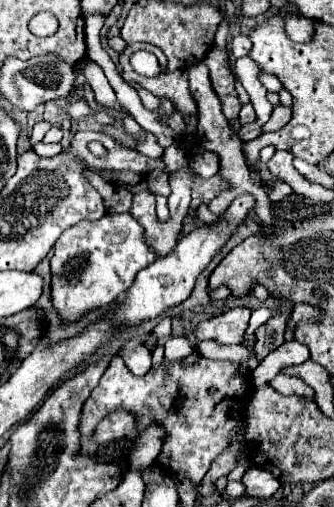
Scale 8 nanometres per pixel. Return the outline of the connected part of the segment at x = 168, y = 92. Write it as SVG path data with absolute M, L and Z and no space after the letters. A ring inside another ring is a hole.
M147 43L131 44L121 55L119 63L121 63L121 77L123 77L125 83L129 83L129 85L137 83L139 87L151 91L153 95L169 99L175 105L175 109L179 109L183 115L195 115L197 113L197 103L195 103L195 99L191 97L191 91L189 91L187 71L169 71L167 69L167 57L157 47ZM139 50L151 51L151 53L157 55L159 65L161 65L161 73L157 77L149 79L149 77L143 77L143 75L133 71L129 57Z

